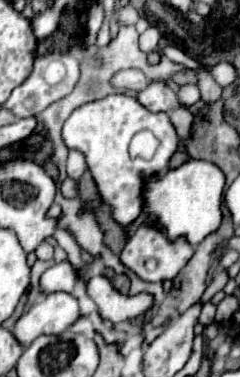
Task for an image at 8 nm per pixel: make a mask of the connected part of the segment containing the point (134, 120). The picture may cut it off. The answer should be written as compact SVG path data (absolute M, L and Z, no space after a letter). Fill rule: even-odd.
M122 93L106 95L104 99L78 107L62 127L62 141L68 149L76 149L84 155L86 165L92 171L92 177L98 185L102 201L114 209L112 217L120 225L130 225L134 219L142 215L144 211L142 193L148 179L166 171L168 161L178 147L176 129L166 113L150 113L136 101L136 97ZM142 129L152 131L160 141L152 159L132 159L128 155L130 139Z

